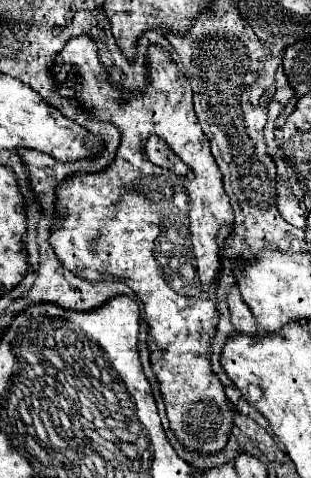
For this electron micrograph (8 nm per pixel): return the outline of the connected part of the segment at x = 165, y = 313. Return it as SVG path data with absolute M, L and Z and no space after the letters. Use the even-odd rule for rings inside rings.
M82 35L82 37L74 37L66 43L66 47L60 51L58 55L64 63L70 63L70 65L76 65L78 67L78 79L68 79L66 85L74 91L74 99L94 115L94 119L100 119L100 121L112 121L120 131L122 131L122 143L118 147L118 153L116 153L116 159L114 163L102 171L102 173L76 173L72 175L70 179L66 179L60 187L58 187L58 201L56 201L56 209L58 209L58 219L54 221L52 225L52 233L50 233L50 245L54 249L54 253L58 255L60 263L72 271L74 275L90 281L90 283L98 283L98 281L108 281L108 279L120 279L122 283L126 283L136 295L138 299L144 303L144 313L146 313L146 321L148 321L148 339L154 347L150 347L150 361L152 361L152 369L160 381L160 391L162 391L162 399L164 399L164 405L166 405L166 415L168 415L168 421L170 421L170 429L174 431L176 439L190 451L198 451L202 455L214 455L214 453L220 453L228 439L230 439L230 431L232 431L232 425L234 425L234 411L230 409L230 401L226 399L224 395L224 385L220 383L220 379L214 375L212 371L212 365L210 365L210 343L212 343L212 337L216 333L216 325L218 325L218 311L216 311L216 289L218 289L218 273L220 273L220 251L226 247L226 239L232 235L232 227L234 227L234 211L232 211L232 205L230 205L230 197L226 195L224 187L222 187L222 173L210 153L210 141L206 139L206 135L202 133L202 127L196 119L196 113L194 113L194 107L192 107L192 91L190 91L190 83L186 81L184 73L176 67L176 63L172 65L172 57L168 51L164 51L162 47L158 45L150 45L148 47L148 89L144 95L134 95L134 93L128 93L128 91L122 91L122 89L116 89L108 83L108 75L98 59L98 53L96 53L96 43L88 37L88 35ZM120 97L128 97L126 103L120 101ZM150 135L158 135L162 137L168 147L172 149L174 155L178 155L190 169L192 169L192 179L188 177L178 177L174 175L172 171L166 171L162 167L156 167L154 163L148 161L146 153L144 153L144 145L146 145L146 139Z

